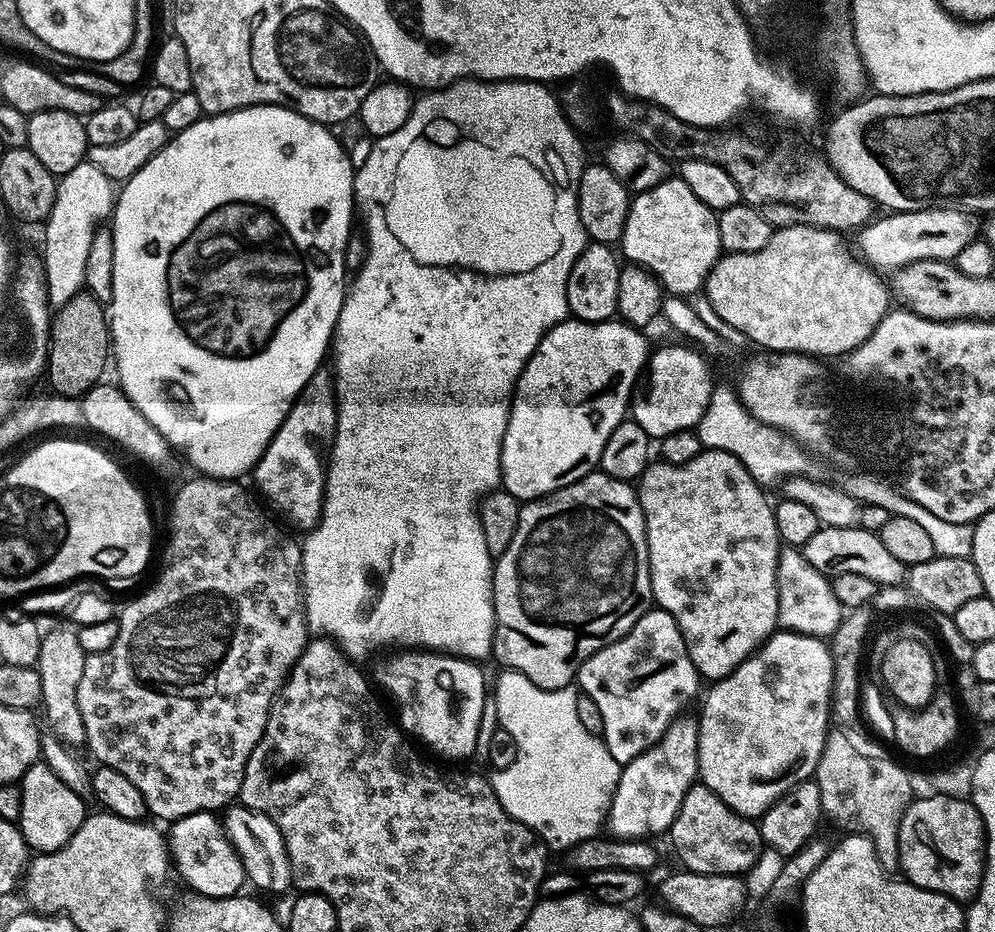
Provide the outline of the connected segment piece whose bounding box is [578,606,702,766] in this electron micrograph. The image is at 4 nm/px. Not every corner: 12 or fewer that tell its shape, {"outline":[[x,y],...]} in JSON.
{"outline":[[648,609],[580,667],[610,758],[654,746],[702,677]]}

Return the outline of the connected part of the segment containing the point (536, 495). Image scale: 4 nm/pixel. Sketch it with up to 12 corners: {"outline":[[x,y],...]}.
{"outline":[[569,318],[512,395],[503,491],[599,465],[648,363],[641,329]]}

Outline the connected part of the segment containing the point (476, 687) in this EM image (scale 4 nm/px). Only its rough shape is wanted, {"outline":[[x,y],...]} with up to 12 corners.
{"outline":[[431,650],[385,662],[400,727],[452,760],[481,743],[484,672]]}

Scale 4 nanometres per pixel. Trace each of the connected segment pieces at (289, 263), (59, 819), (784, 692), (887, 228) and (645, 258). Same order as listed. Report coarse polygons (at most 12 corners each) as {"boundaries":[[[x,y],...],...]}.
{"boundaries":[[[208,114],[110,217],[118,386],[251,473],[329,355],[354,169]],[[44,762],[28,767],[20,833],[53,852],[82,826],[86,805]],[[777,630],[711,685],[698,773],[749,818],[815,773],[832,653]],[[956,206],[893,212],[859,229],[877,270],[955,261],[978,224]],[[686,182],[637,192],[619,242],[665,293],[703,289],[716,217]]]}

